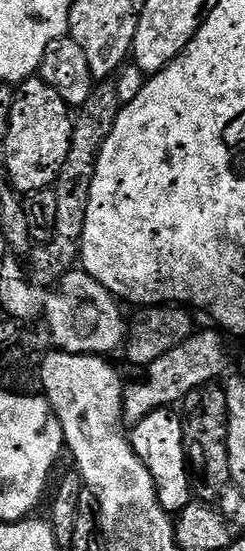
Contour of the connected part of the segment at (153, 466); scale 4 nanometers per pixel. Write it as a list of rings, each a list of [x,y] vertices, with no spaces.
[[[173,408],[157,409],[142,418],[133,426],[129,436],[129,443],[133,452],[145,464],[146,469],[153,477],[157,487],[158,502],[166,513],[179,514],[182,509],[191,504],[193,498],[192,481],[186,459],[183,443],[183,418]]]

